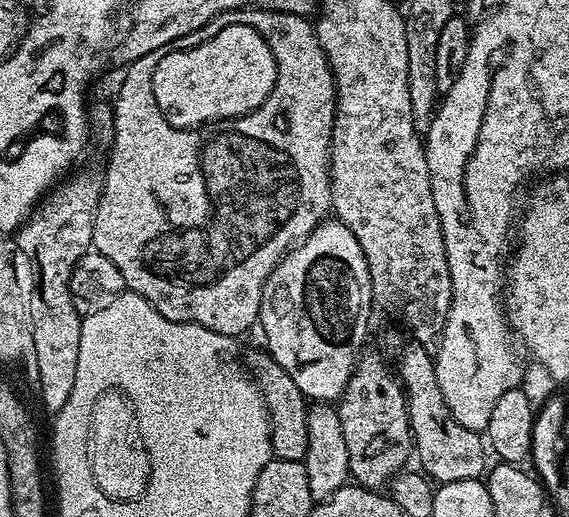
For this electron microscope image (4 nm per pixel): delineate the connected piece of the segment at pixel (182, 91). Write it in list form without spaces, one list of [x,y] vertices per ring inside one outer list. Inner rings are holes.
[[[247,23],[228,24],[215,37],[186,51],[166,51],[152,75],[152,93],[160,113],[173,128],[195,130],[219,120],[233,120],[254,112],[270,96],[277,81],[278,70],[274,55],[261,32]]]

